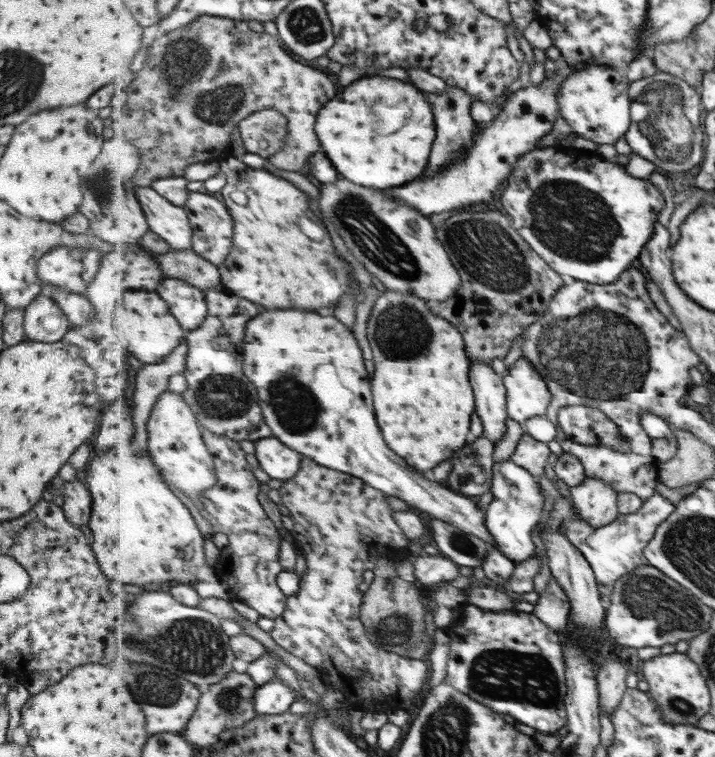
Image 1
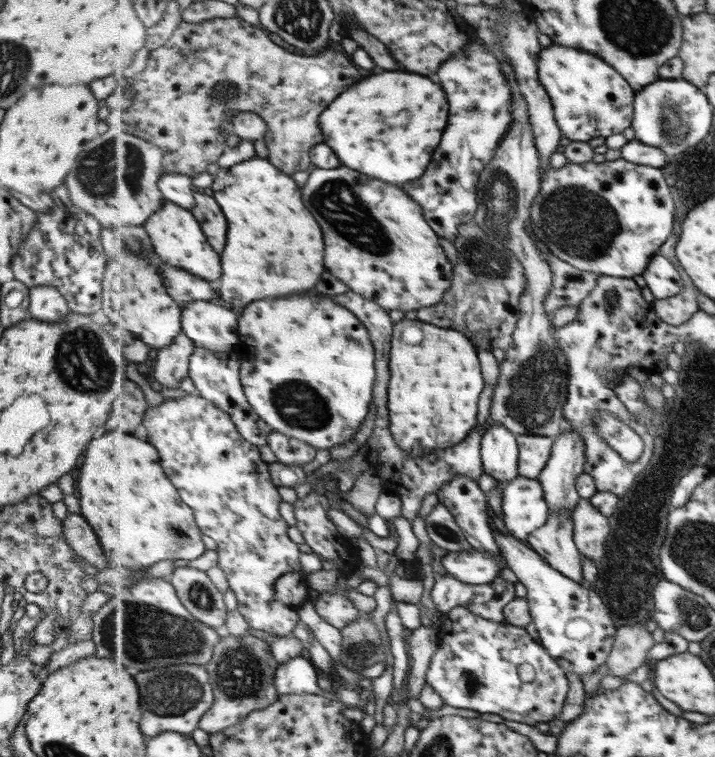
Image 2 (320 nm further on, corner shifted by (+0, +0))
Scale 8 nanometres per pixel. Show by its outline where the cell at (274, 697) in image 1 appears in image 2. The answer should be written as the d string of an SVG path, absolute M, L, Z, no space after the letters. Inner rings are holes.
M298 657L289 659L278 668L276 674L276 685L280 694L324 694L324 691L319 688L317 684L317 677L321 674L318 668L313 664L309 658Z

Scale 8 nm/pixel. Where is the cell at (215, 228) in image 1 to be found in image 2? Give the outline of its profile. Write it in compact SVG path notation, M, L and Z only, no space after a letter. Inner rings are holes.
M199 190L195 198L196 205L191 209L191 212L198 217L211 246L217 252L223 252L223 248L227 244L227 224L229 222L225 218L221 206L217 204L217 200L213 196L208 196Z

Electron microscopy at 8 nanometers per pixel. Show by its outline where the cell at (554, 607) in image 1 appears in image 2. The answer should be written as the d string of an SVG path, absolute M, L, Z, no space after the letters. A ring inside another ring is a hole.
M549 513L548 521L527 539L533 549L565 576L583 582L584 556L574 541L574 518L571 513Z

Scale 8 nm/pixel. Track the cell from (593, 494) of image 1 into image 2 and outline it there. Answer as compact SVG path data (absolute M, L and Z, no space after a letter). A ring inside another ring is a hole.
M582 498L572 512L574 541L583 556L597 562L605 556L605 540L611 534L610 517L595 508L590 499Z

